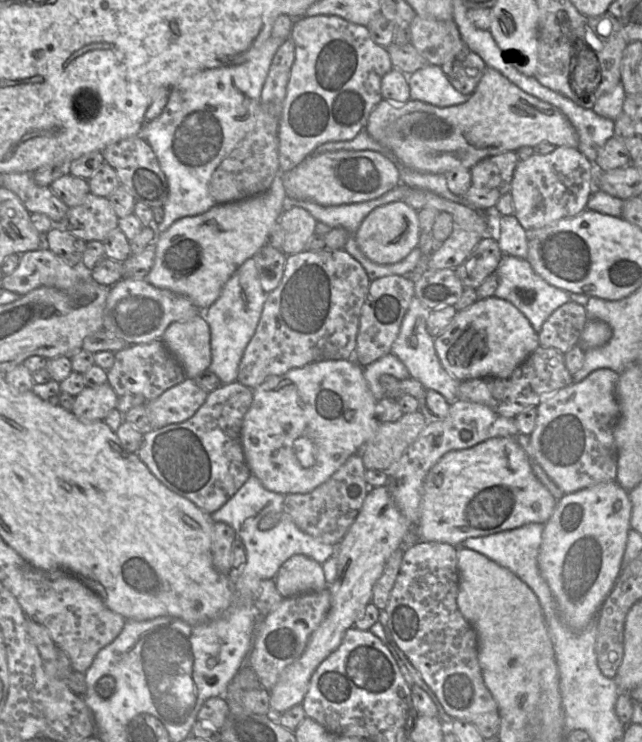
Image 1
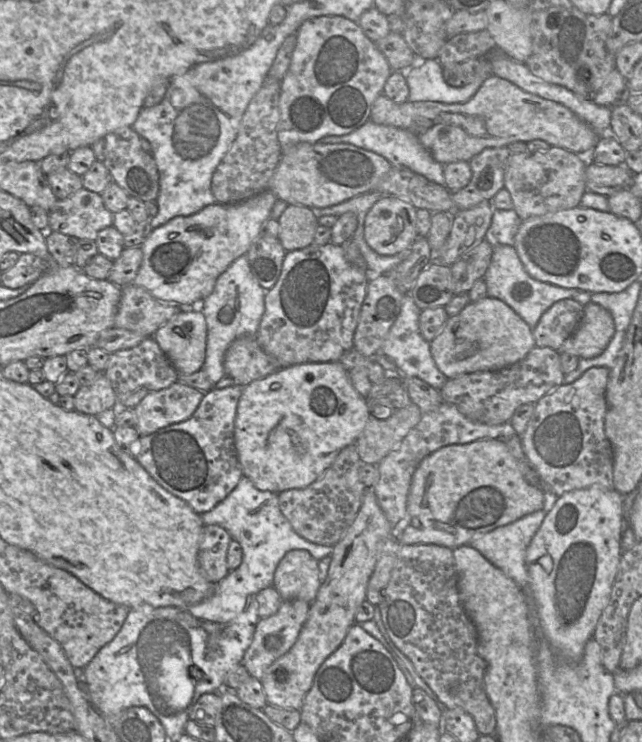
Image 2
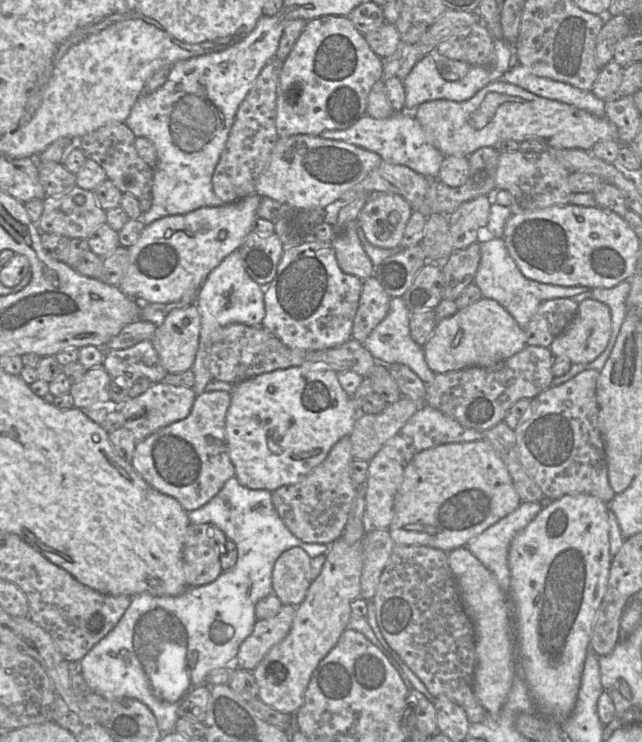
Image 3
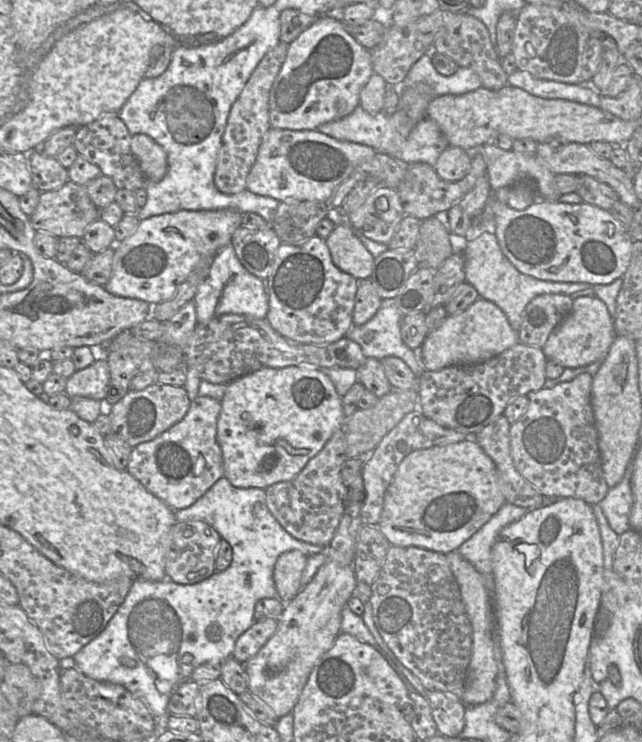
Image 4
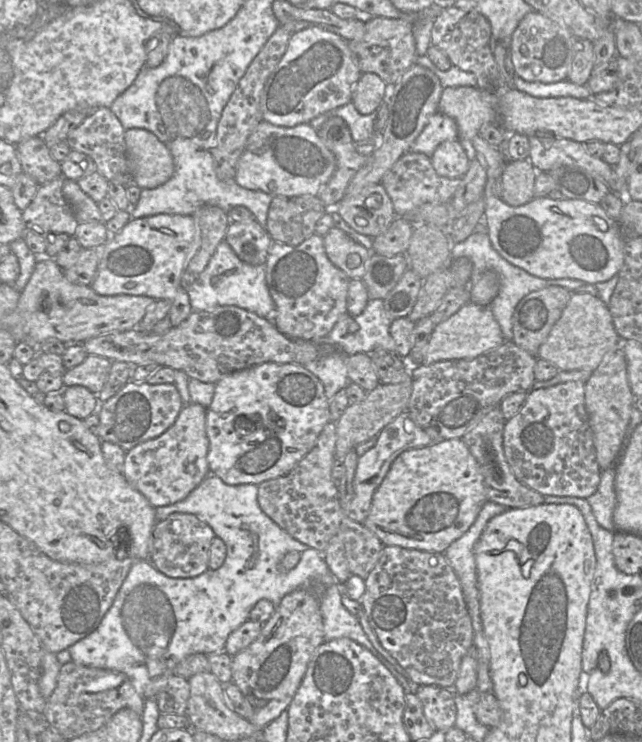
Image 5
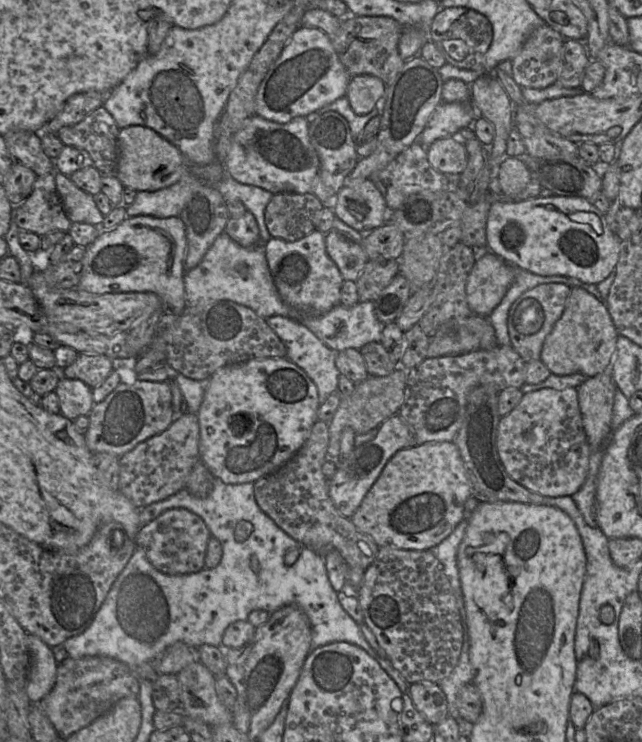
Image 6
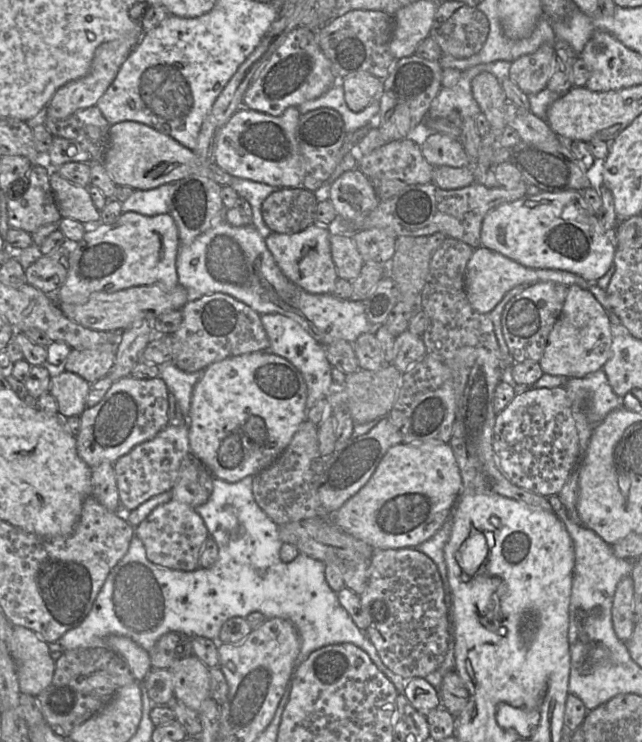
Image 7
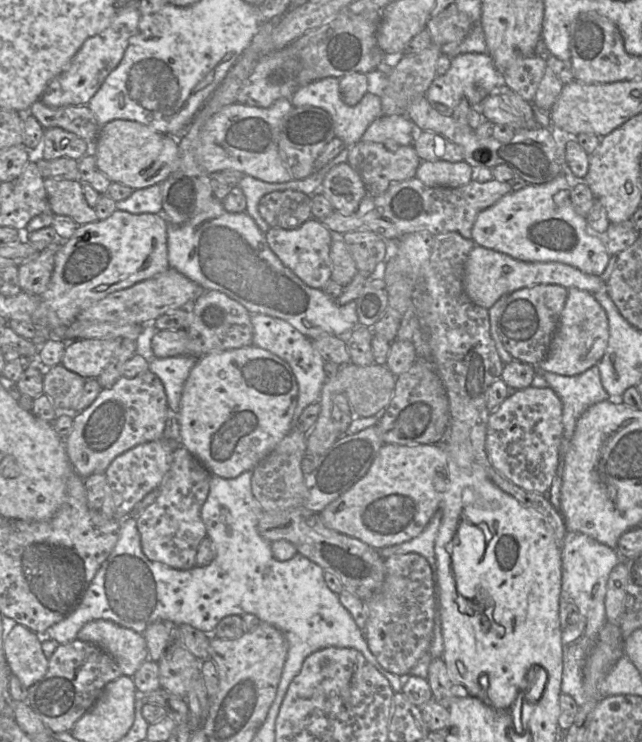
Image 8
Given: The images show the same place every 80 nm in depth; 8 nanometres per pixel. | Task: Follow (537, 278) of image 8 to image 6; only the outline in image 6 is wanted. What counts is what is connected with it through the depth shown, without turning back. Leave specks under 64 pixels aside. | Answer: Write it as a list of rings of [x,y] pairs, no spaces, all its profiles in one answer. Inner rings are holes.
[[[487,252],[475,263],[468,275],[466,298],[477,315],[488,316],[501,302],[514,280],[514,270],[505,260]]]

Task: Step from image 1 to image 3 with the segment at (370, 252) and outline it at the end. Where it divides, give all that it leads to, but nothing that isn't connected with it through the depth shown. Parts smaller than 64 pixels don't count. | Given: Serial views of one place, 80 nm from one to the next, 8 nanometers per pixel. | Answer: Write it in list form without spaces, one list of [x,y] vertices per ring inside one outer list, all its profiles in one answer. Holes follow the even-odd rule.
[[[380,193],[370,194],[370,196],[358,215],[357,223],[373,246],[386,249],[398,247],[403,238],[406,224],[414,211],[413,206],[397,194]]]

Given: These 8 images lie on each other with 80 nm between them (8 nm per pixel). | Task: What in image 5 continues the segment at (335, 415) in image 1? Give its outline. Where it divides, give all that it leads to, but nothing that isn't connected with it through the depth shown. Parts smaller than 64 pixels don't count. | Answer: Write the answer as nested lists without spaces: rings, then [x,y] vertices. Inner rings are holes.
[[[265,362],[247,369],[229,373],[215,384],[213,400],[207,407],[206,433],[209,439],[207,460],[210,473],[220,477],[228,485],[259,485],[264,481],[286,475],[315,446],[319,434],[330,421],[329,399],[325,395],[324,386],[313,373],[302,365],[295,363],[277,364],[274,362]]]

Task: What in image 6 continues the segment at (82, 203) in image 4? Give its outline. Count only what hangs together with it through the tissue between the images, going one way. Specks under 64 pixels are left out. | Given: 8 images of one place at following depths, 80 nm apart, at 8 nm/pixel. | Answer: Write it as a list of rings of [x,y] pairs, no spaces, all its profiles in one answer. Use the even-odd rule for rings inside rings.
[[[54,174],[37,176],[28,198],[14,206],[13,222],[20,231],[39,236],[54,231],[69,231],[72,222],[63,208]]]

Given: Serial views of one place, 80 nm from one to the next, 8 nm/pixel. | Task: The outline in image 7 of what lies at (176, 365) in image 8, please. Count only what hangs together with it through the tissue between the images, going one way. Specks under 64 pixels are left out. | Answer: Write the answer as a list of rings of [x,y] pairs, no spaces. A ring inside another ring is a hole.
[[[172,361],[158,366],[159,377],[166,383],[169,393],[175,396],[182,414],[187,419],[194,387],[202,376],[202,371],[193,373],[179,369]]]

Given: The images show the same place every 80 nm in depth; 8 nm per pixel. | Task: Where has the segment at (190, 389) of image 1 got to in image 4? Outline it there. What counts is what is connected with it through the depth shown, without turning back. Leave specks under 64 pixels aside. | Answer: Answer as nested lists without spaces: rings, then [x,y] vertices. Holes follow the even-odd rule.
[[[154,382],[143,390],[129,389],[118,402],[105,409],[111,420],[111,433],[124,439],[132,448],[150,441],[183,419],[189,410],[191,400],[183,386]]]

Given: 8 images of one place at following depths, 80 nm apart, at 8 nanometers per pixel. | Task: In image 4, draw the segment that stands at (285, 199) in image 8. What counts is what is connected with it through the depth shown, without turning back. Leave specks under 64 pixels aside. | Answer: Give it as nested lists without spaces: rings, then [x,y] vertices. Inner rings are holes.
[[[282,201],[276,208],[272,228],[284,244],[301,244],[316,233],[318,223],[327,215],[328,207],[322,201]]]

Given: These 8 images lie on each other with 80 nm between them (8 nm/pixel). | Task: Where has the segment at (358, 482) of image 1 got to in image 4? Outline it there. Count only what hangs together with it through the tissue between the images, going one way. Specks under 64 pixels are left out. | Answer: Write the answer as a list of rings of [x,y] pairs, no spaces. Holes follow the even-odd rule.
[[[338,429],[294,479],[274,483],[265,489],[269,511],[296,539],[323,547],[329,545],[345,508],[347,486],[341,478],[341,468],[347,459],[346,435],[343,429]]]

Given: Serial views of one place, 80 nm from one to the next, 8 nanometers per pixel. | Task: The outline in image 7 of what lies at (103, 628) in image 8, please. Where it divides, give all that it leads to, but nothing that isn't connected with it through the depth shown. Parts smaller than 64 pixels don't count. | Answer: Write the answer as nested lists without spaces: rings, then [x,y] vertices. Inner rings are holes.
[[[121,635],[109,636],[106,645],[126,661],[137,682],[143,681],[151,669],[149,652],[129,637]]]

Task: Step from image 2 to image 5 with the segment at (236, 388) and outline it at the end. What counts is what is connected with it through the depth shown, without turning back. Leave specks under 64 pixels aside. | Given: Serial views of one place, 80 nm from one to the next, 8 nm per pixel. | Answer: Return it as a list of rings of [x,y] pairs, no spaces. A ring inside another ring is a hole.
[[[190,403],[182,408],[175,423],[163,434],[126,452],[123,475],[154,508],[185,499],[209,475],[206,413],[204,406]]]

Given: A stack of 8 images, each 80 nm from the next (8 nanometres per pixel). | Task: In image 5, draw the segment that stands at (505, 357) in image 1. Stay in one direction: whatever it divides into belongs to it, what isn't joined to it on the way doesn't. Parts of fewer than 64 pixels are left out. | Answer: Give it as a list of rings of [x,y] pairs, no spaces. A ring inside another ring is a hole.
[[[467,303],[454,315],[437,324],[425,347],[423,365],[443,360],[473,359],[505,342],[500,326],[489,306]]]

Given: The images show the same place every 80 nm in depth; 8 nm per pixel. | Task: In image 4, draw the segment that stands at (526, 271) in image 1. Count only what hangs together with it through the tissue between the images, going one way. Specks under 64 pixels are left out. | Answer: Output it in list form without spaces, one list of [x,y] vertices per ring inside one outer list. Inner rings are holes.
[[[484,232],[471,241],[456,241],[464,258],[465,282],[471,284],[479,298],[496,304],[506,315],[510,326],[518,332],[527,304],[542,294],[571,295],[574,292],[591,288],[589,283],[552,282],[540,280],[519,272],[503,254],[495,234]]]

